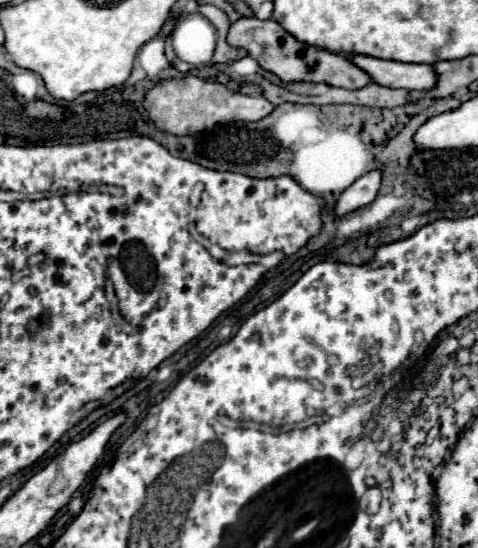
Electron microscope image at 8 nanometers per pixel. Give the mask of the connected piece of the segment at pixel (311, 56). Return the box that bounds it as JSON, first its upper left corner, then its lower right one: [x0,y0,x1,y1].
[227,17,371,89]

